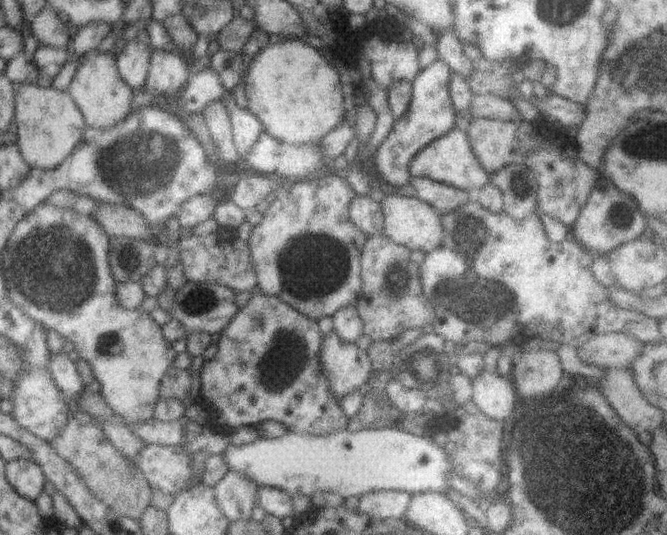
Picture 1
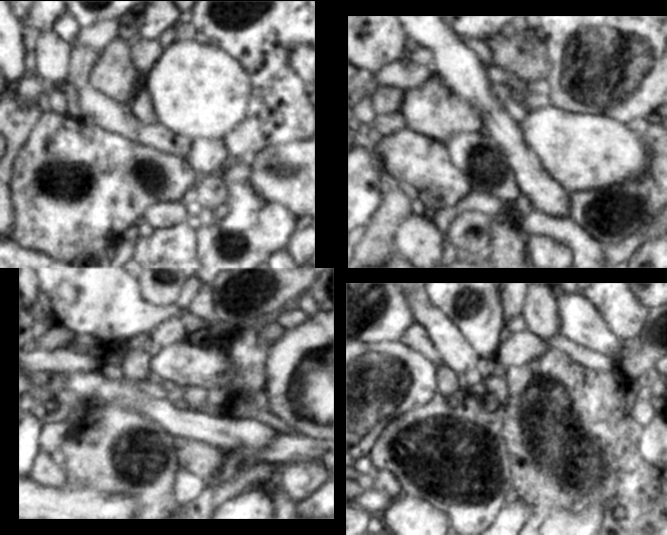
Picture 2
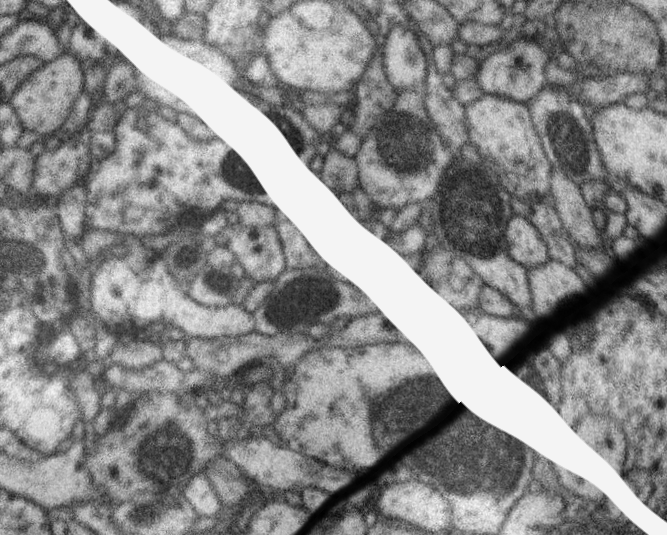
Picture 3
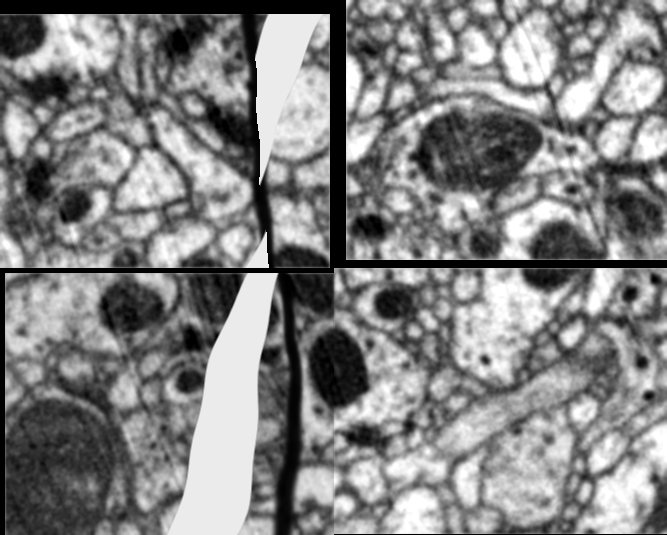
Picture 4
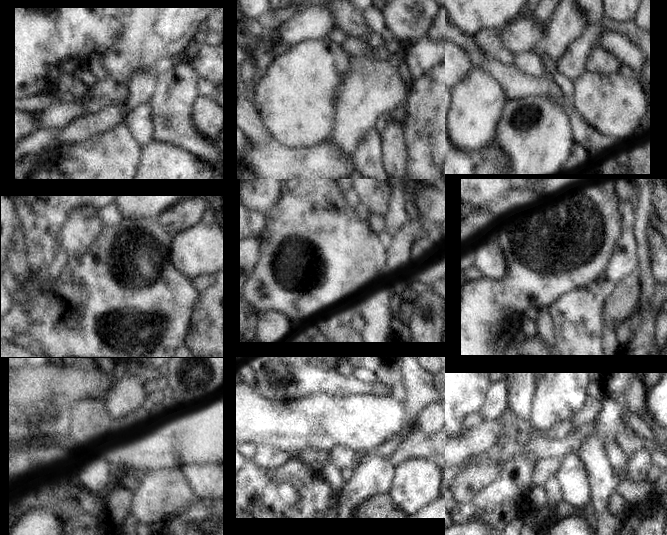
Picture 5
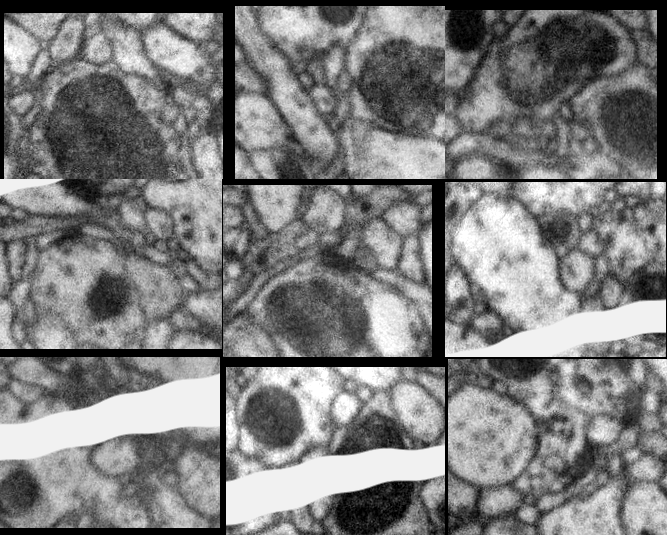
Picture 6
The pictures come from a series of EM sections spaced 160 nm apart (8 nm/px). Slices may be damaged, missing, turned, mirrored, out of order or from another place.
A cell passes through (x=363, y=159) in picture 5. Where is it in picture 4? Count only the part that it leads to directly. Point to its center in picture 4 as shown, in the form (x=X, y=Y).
(x=372, y=101)

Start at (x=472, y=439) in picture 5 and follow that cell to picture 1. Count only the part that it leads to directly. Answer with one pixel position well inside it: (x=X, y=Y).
(x=168, y=470)

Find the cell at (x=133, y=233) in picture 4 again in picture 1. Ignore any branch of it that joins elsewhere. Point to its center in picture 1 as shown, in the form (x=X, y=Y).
(x=444, y=199)

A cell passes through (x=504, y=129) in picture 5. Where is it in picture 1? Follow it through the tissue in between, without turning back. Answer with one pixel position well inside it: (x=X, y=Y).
(x=49, y=126)

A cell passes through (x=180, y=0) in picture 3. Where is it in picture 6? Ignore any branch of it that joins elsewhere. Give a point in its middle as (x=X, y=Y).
(x=325, y=214)

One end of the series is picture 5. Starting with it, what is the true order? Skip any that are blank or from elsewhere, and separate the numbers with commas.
5, 1, 4, 6, 2, 3

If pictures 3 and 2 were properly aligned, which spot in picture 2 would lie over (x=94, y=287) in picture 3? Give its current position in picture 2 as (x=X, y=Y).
(x=43, y=293)

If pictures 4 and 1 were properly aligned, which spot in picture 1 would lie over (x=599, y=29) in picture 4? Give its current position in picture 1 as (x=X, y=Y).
(x=17, y=45)

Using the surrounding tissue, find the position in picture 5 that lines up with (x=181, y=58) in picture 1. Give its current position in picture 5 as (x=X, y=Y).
(x=439, y=58)

